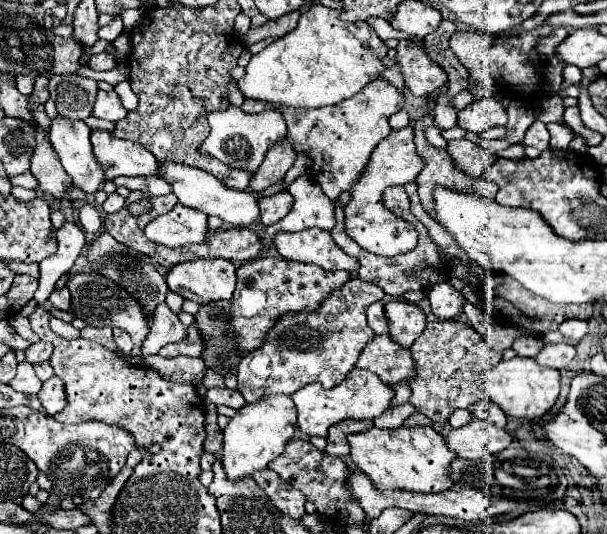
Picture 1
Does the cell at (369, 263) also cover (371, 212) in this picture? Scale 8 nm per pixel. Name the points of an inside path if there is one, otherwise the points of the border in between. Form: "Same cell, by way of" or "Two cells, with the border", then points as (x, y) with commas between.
Two cells, with the border (345, 213), (345, 226), (348, 235), (366, 251), (388, 257), (395, 257), (410, 251)

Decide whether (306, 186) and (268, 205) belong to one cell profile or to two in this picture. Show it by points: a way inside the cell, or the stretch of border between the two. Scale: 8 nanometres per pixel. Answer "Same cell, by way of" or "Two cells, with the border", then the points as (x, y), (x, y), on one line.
Two cells, with the border (268, 226), (274, 225), (274, 223), (281, 221), (292, 210), (294, 200), (292, 194), (288, 190)

